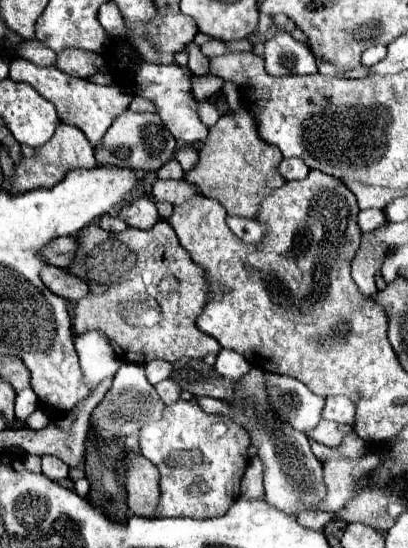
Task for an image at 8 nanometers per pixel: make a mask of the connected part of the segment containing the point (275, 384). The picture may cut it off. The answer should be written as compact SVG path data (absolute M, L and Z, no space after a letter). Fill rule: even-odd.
M266 371L264 375L268 381L270 405L278 415L282 415L282 419L288 419L292 427L304 433L318 425L324 409L324 397L314 395L304 383L296 379Z

